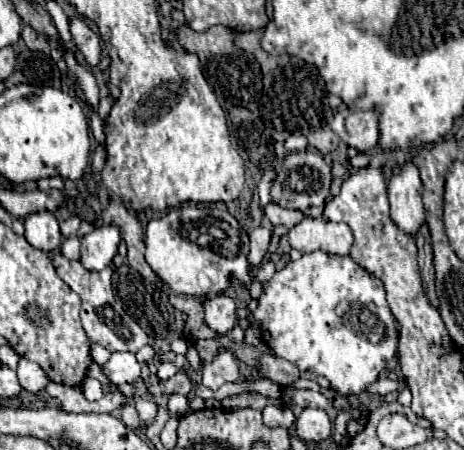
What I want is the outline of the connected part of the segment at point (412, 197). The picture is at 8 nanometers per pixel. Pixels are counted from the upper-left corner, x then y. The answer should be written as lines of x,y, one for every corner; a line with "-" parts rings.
406,160
388,182
388,198
392,206
394,224
406,230
408,234
416,234
416,230
424,222
424,206
420,192
422,192
420,172
414,162

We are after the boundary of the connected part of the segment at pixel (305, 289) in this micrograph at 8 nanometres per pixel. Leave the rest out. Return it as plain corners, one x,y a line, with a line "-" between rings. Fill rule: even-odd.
318,250
304,254
300,260
290,260
262,286
262,294
252,316
254,322
260,324
262,340
274,350
276,356
296,364
300,370
310,370
328,378
338,394
364,392
364,388
384,370
386,362
396,356
398,330
386,304
384,284
350,256
326,254

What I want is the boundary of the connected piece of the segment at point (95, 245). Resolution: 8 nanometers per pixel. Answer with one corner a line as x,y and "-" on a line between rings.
106,224
82,238
82,256
80,262
88,270
102,270
112,262
112,256
118,250
122,240
120,228
116,224

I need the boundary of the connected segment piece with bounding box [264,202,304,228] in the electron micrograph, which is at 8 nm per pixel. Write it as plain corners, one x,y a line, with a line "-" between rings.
272,202
264,208
264,214
266,214
266,218
274,224
274,226
278,226
278,224
284,224
284,226
288,226
288,228
292,228
292,226
296,226
304,216
302,214
294,214
294,210
286,210
286,208
280,208
280,206
274,206

